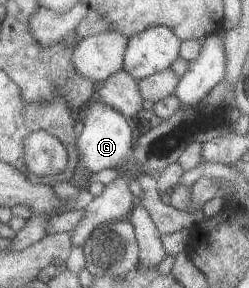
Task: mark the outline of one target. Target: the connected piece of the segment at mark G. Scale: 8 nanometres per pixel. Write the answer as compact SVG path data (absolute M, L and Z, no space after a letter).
M90 100L77 114L77 118L84 124L77 141L79 164L87 171L96 174L96 172L102 172L108 168L116 169L129 161L135 162L133 159L134 134L128 124L128 118L120 111L110 108L101 100L94 103Z

